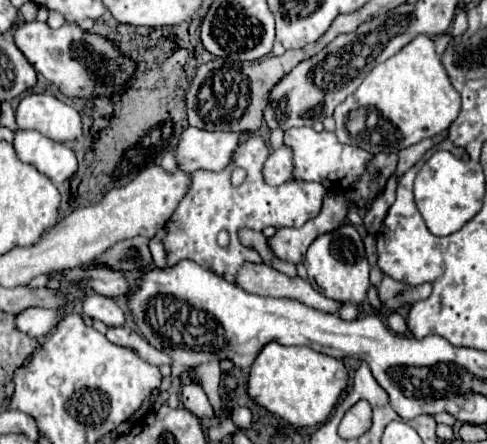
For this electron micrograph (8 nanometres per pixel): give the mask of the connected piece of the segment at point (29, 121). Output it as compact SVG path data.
M26 95L16 109L16 123L20 129L34 129L42 135L68 143L82 137L80 113L54 95Z

